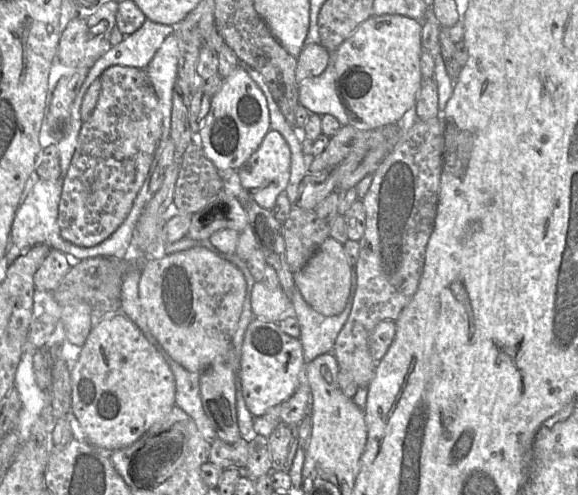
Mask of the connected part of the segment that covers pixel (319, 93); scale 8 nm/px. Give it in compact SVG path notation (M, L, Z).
M333 54L329 65L321 75L299 82L299 104L319 115L333 115L341 126L350 123L338 93Z

